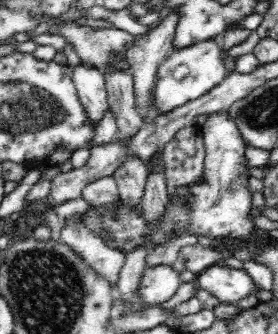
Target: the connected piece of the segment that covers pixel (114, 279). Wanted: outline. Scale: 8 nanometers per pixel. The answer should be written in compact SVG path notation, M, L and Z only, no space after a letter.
M80 213L65 219L65 225L61 229L61 242L88 266L88 270L100 276L109 288L116 291L121 272L127 264L127 255L105 246L101 238L91 234L91 231L81 224L81 218L83 214Z

